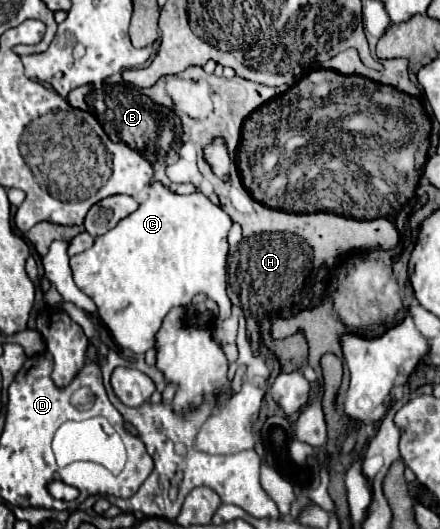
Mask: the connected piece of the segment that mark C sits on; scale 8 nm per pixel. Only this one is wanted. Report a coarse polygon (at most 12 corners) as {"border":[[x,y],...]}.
{"border":[[153,182],[71,258],[121,348],[199,292],[231,314],[231,218]]}

